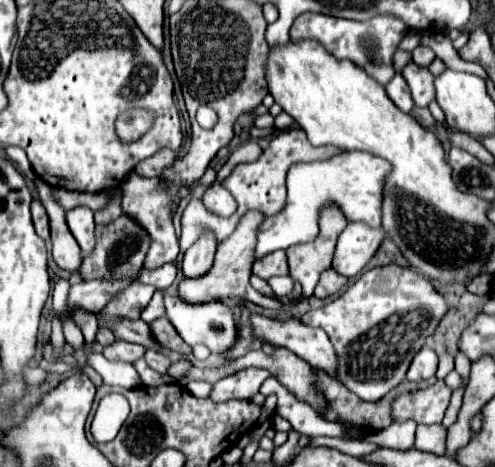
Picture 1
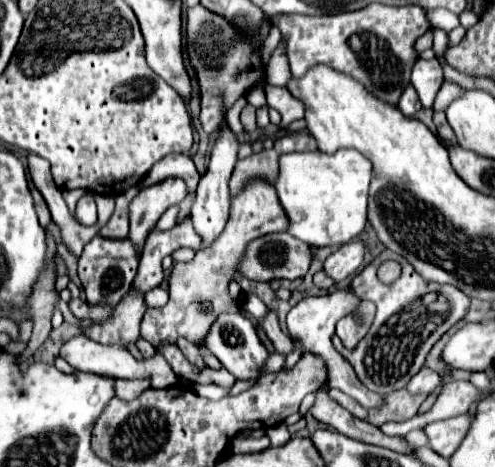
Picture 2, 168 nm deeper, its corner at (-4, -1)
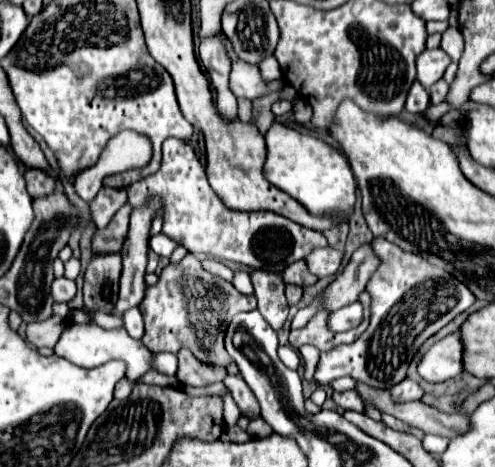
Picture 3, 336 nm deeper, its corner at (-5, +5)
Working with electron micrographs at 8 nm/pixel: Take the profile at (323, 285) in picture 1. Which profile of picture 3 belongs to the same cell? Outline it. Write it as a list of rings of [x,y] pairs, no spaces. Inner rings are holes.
[[[296,261],[296,263],[288,265],[288,269],[282,271],[282,279],[284,279],[286,283],[300,285],[300,287],[304,287],[304,285],[314,285],[314,283],[318,281],[318,277],[314,277],[314,275],[308,271],[308,267],[306,267],[304,261]]]

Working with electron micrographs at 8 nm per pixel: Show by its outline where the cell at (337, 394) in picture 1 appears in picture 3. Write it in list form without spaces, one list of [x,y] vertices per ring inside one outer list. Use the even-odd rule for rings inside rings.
[[[344,391],[344,393],[334,393],[334,403],[340,409],[352,409],[352,411],[364,411],[364,403],[356,391]]]

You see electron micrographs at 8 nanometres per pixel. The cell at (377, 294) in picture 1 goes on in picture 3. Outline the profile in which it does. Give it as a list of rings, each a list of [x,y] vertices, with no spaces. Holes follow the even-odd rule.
[[[380,237],[372,241],[372,247],[374,253],[380,255],[380,267],[366,285],[372,299],[370,325],[354,343],[338,345],[320,355],[314,373],[320,385],[350,375],[370,387],[390,389],[406,377],[406,369],[420,345],[476,301],[464,283],[456,281],[448,271],[430,265],[424,257],[408,253]]]

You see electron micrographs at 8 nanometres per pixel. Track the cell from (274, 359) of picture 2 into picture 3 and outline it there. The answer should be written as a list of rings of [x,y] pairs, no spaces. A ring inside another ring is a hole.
[[[278,347],[278,357],[290,369],[298,369],[300,367],[300,355],[292,347]]]

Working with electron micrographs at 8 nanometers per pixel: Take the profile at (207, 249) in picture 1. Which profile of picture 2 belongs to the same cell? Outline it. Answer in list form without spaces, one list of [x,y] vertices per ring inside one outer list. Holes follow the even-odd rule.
[[[225,125],[221,129],[221,133],[217,135],[207,173],[199,181],[197,199],[195,199],[193,207],[191,207],[191,221],[193,221],[195,231],[203,239],[203,247],[209,247],[223,233],[223,227],[227,225],[227,215],[229,215],[229,205],[231,205],[231,199],[229,199],[229,177],[231,177],[233,167],[237,163],[237,149],[239,149],[239,143],[235,139],[235,133],[231,133],[229,127]]]

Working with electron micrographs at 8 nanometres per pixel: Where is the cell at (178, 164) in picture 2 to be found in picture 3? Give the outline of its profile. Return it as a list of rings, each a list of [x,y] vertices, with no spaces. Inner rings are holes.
[[[168,139],[164,141],[164,159],[162,159],[162,167],[158,173],[154,173],[152,177],[146,177],[138,183],[132,183],[126,191],[128,191],[128,203],[132,205],[132,209],[146,205],[152,197],[158,197],[162,203],[162,233],[176,239],[190,253],[208,253],[212,257],[218,257],[220,261],[234,261],[240,265],[248,265],[252,269],[268,269],[272,273],[280,273],[284,271],[288,265],[292,265],[298,259],[304,259],[314,247],[324,247],[326,245],[326,237],[320,231],[302,227],[294,221],[288,221],[286,217],[280,217],[276,213],[268,213],[268,211],[260,211],[260,213],[240,213],[234,209],[224,207],[224,203],[220,201],[220,197],[216,197],[214,189],[208,185],[206,179],[206,171],[200,165],[194,149],[180,139]]]

